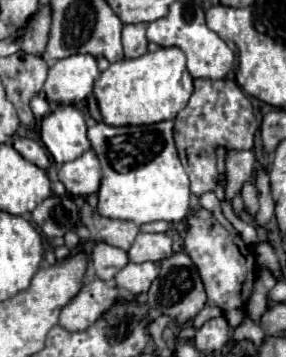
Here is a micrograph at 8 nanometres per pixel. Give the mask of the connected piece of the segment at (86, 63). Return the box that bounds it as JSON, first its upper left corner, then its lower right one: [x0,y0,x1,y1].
[45,54,99,104]

